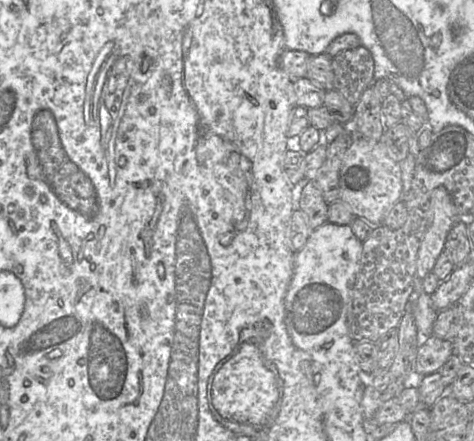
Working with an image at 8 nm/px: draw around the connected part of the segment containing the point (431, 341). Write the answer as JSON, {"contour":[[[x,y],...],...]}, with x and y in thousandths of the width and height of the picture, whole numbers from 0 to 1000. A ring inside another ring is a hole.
{"contour":[[[907,762],[901,776],[880,791],[876,844],[888,853],[914,848],[928,839],[954,803],[954,773]]]}

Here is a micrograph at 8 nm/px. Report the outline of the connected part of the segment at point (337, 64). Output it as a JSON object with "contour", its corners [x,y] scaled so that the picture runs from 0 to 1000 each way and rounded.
{"contour":[[[768,107],[726,113],[703,132],[705,202],[747,243],[764,211],[791,184],[789,134]]]}

